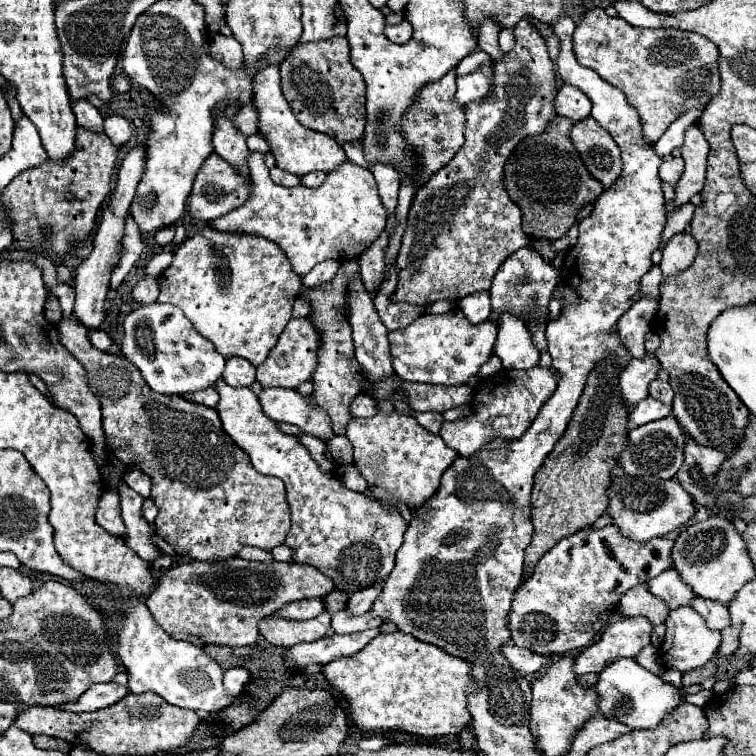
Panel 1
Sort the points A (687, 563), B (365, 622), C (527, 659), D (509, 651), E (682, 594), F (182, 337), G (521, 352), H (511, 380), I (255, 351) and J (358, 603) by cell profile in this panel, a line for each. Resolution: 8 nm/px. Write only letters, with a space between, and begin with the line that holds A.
A
B
C D
E
F
G
H
I
J

